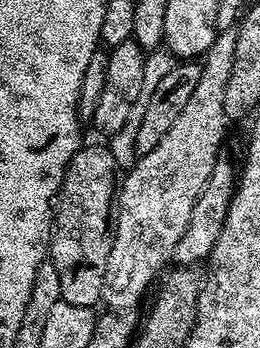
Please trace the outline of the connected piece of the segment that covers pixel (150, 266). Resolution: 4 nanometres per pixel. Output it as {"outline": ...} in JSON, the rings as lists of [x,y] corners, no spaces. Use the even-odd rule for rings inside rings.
{"outline":[[[236,28],[218,32],[217,38],[205,52],[199,84],[187,99],[183,111],[179,111],[167,135],[163,135],[151,151],[140,154],[120,182],[115,198],[111,255],[107,255],[101,292],[106,310],[124,312],[135,308],[133,306],[140,301],[149,284],[151,287],[162,272],[161,264],[172,258],[179,239],[183,239],[183,231],[187,231],[191,207],[195,207],[195,199],[199,199],[211,175],[211,167],[215,167],[222,152],[221,140],[225,137],[227,124],[223,95],[227,93],[227,79],[235,61],[236,38]]]}

